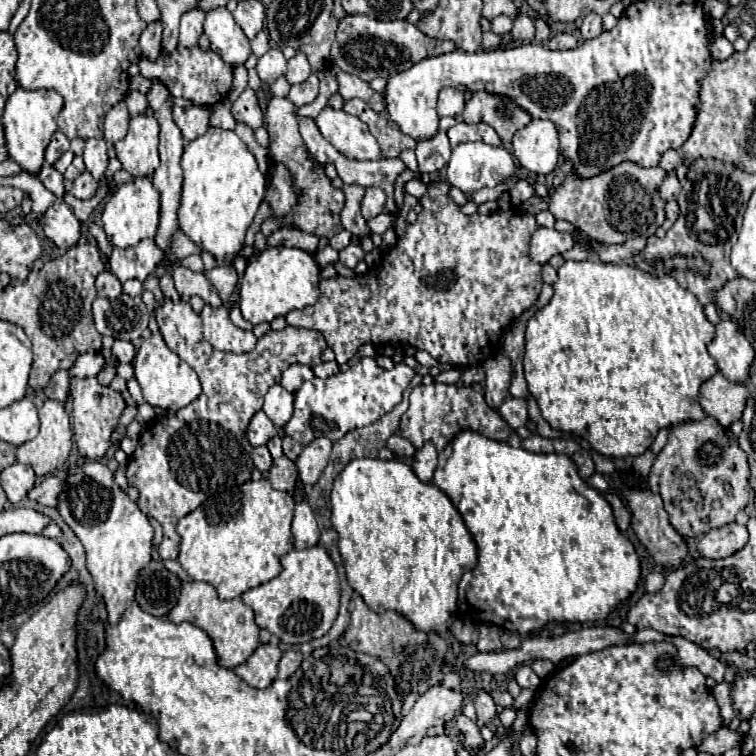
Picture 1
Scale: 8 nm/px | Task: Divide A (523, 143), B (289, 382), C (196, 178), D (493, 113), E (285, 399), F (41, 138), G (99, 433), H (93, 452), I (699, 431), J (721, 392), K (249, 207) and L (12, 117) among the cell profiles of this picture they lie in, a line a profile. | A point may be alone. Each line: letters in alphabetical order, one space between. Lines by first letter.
A
B
C K
D
E
F L
G H
I
J

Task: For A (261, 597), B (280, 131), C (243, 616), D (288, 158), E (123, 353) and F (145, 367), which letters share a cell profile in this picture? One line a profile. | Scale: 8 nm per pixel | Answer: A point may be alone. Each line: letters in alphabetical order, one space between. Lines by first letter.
A
B D
C
E
F

